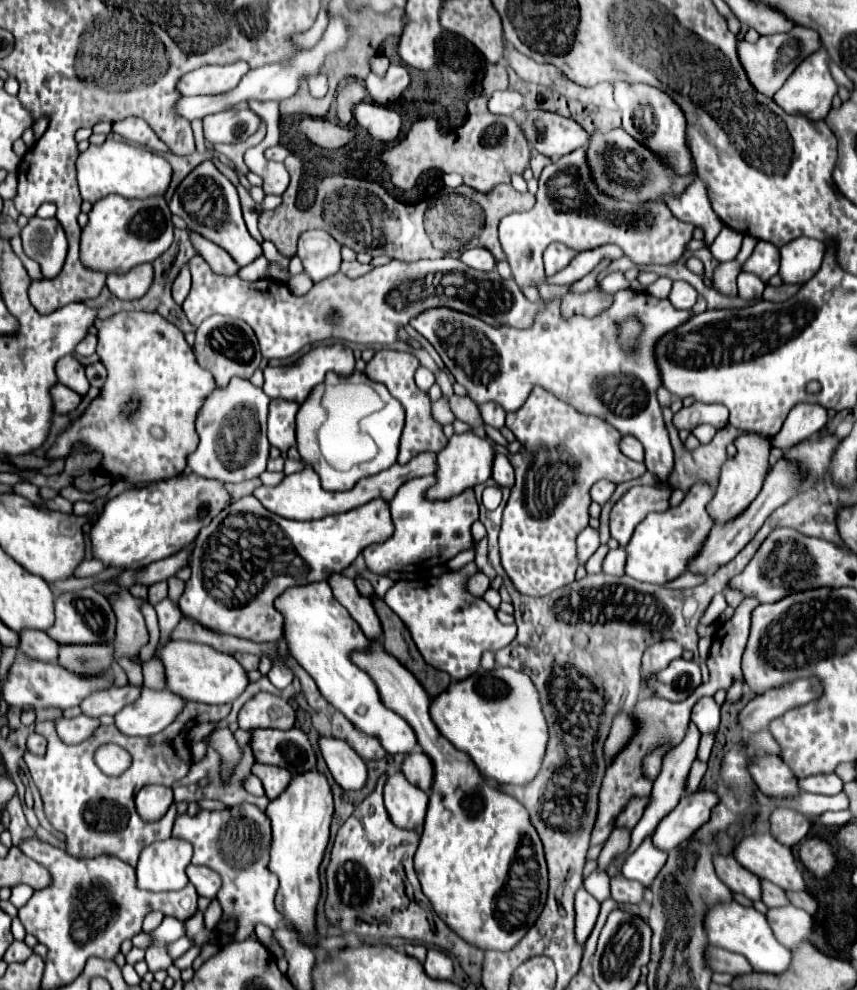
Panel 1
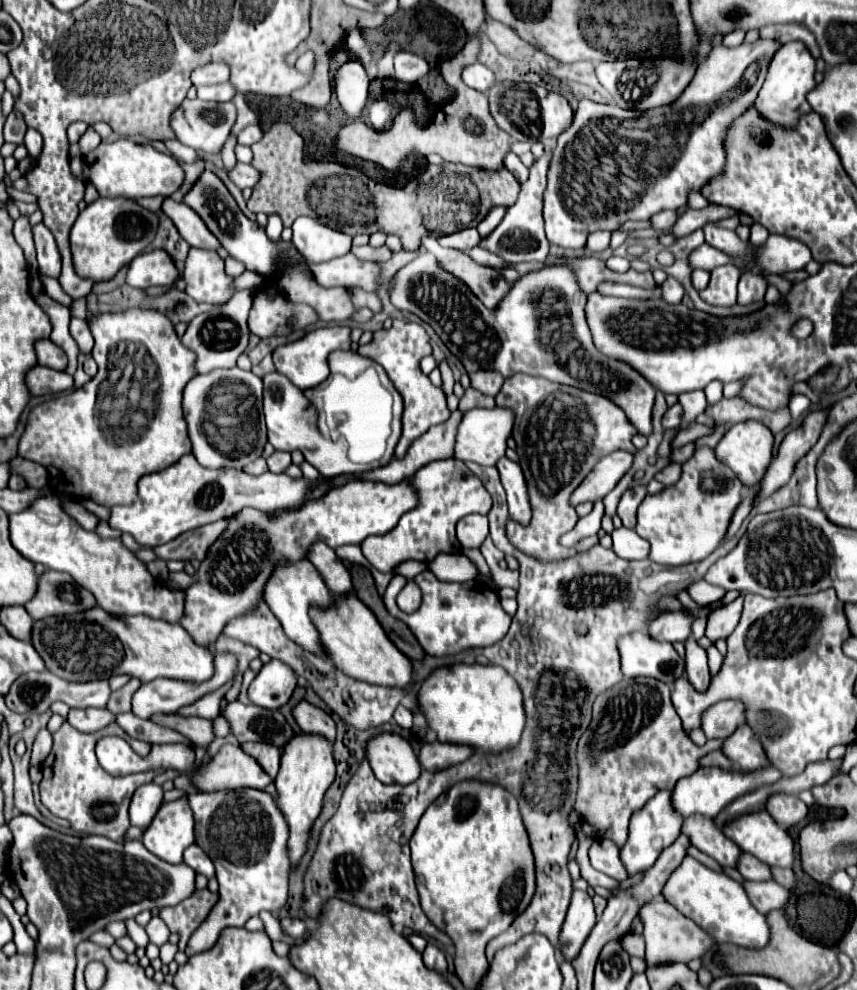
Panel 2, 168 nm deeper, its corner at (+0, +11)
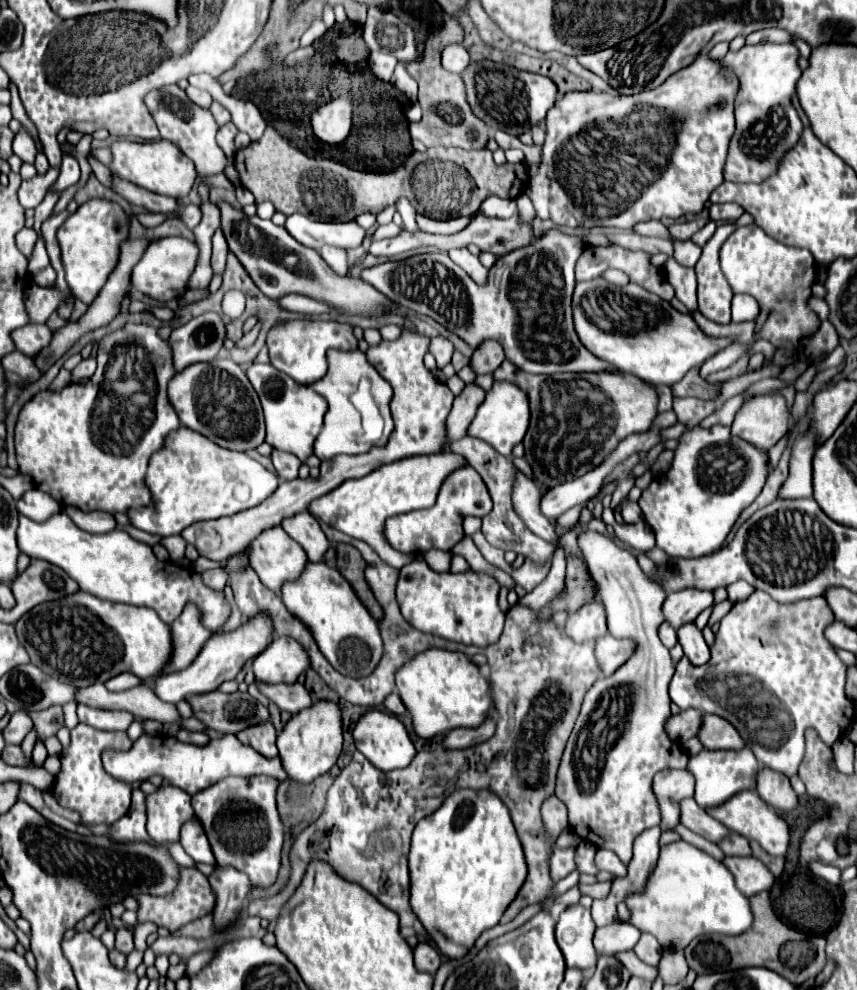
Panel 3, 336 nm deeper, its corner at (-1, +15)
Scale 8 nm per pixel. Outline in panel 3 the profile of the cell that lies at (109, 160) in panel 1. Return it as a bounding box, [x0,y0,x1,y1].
[110,140,196,198]

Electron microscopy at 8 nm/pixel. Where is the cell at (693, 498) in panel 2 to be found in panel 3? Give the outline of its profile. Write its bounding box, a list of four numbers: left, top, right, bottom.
[638,424,770,558]

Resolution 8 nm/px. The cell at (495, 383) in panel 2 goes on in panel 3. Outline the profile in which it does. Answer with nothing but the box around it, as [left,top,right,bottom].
[470,340,506,374]

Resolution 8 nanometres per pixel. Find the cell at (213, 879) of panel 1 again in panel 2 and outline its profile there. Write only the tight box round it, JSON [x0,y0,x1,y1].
[183,844,215,878]

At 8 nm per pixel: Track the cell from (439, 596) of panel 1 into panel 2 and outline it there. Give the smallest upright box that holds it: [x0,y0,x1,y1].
[383,570,511,658]

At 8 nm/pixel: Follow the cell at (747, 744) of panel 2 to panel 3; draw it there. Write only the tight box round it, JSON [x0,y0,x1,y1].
[696,714,744,750]

